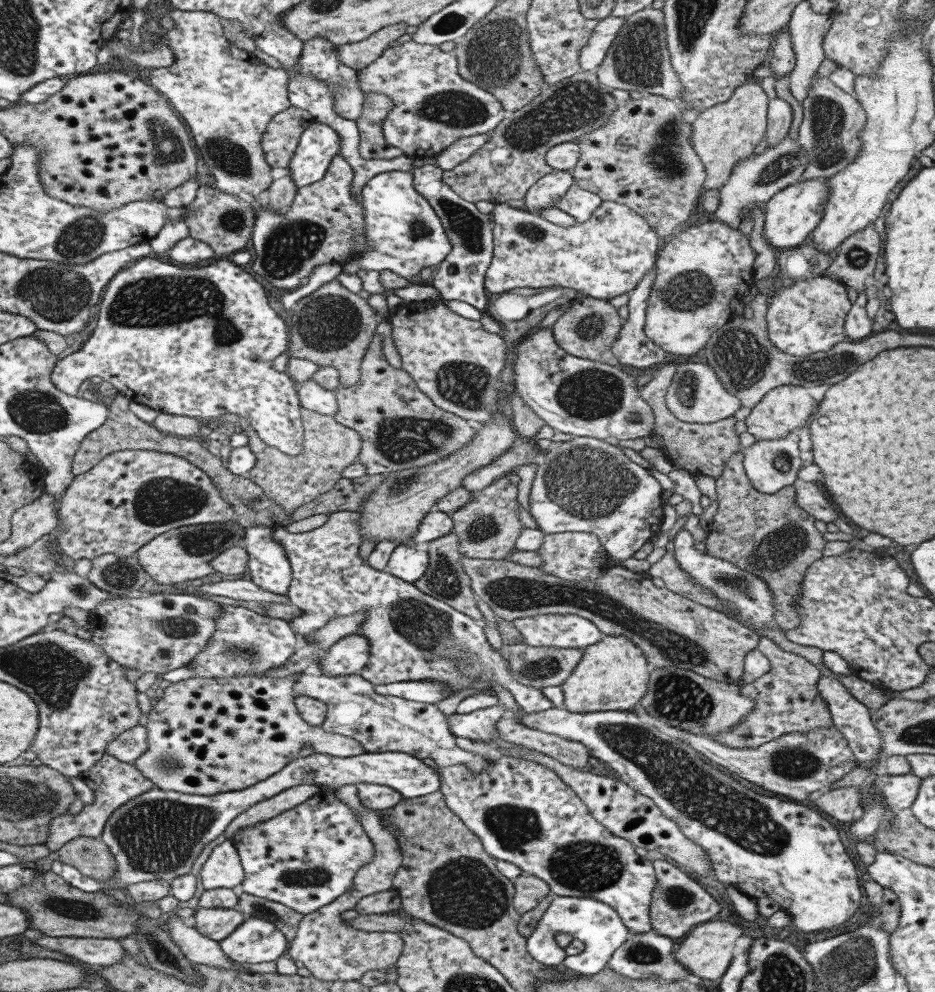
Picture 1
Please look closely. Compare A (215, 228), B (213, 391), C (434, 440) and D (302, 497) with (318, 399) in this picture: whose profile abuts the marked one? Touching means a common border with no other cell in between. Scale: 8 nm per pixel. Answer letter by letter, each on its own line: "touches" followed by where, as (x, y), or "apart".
A: apart
B: touches (297, 396)
C: touches (335, 403)
D: touches (315, 412)

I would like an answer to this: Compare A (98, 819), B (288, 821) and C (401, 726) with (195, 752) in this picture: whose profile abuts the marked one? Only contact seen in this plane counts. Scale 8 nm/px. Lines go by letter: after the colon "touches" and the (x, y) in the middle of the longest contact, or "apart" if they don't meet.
A: touches (143, 775)
B: apart
C: touches (344, 736)

